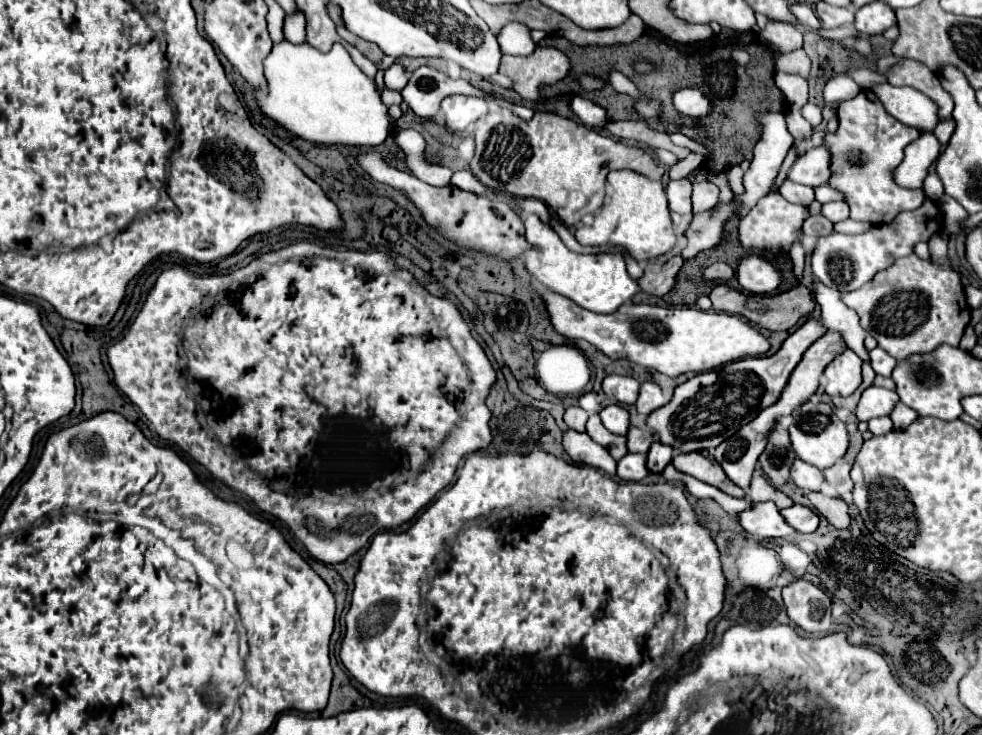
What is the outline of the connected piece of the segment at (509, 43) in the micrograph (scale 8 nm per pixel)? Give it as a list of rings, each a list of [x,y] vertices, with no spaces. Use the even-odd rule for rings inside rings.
[[[512,21],[500,31],[498,43],[502,53],[508,55],[530,55],[536,47],[536,43],[530,37],[530,29],[524,27],[524,23],[520,21]]]

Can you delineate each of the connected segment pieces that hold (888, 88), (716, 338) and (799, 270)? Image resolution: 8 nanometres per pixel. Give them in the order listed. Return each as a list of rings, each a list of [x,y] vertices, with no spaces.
[[[890,83],[876,85],[872,91],[884,103],[886,111],[900,123],[916,127],[920,131],[934,131],[938,123],[938,107],[928,99],[928,95],[912,87],[894,87]]]
[[[544,293],[546,309],[556,331],[568,339],[586,339],[612,359],[630,359],[642,367],[652,367],[668,377],[682,373],[706,373],[718,365],[742,357],[758,357],[770,349],[770,341],[748,321],[730,313],[708,313],[694,307],[622,305],[610,315],[582,309],[558,293]]]
[[[800,231],[800,239],[794,243],[792,249],[790,250],[790,257],[794,263],[793,272],[801,284],[803,279],[803,269],[805,263],[805,251],[802,247],[801,240],[804,237],[803,231]]]

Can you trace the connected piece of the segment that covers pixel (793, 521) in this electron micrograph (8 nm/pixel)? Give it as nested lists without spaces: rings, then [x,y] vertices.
[[[792,505],[788,509],[780,509],[786,523],[790,523],[800,533],[814,533],[818,527],[818,515],[804,505]]]

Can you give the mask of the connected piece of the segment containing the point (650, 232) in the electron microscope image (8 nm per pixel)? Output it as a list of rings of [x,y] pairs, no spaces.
[[[630,169],[611,171],[607,176],[603,205],[594,215],[592,225],[584,225],[576,231],[576,241],[580,245],[622,245],[636,261],[648,261],[668,253],[676,245],[676,233],[672,229],[664,185]]]

